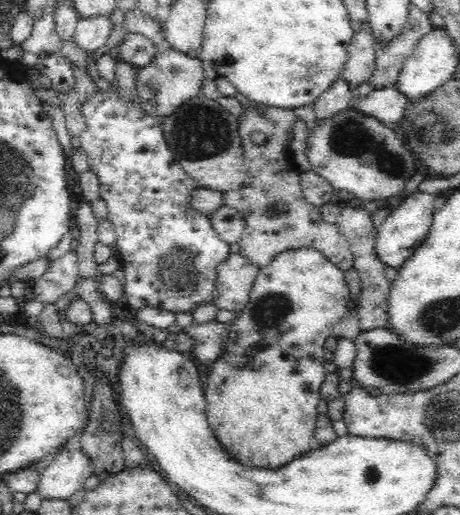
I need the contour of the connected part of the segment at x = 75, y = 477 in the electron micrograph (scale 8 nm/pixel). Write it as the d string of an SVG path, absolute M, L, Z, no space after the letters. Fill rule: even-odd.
M82 447L76 450L59 450L47 459L47 467L41 472L38 491L42 493L42 498L68 498L82 489L92 474L94 463Z

